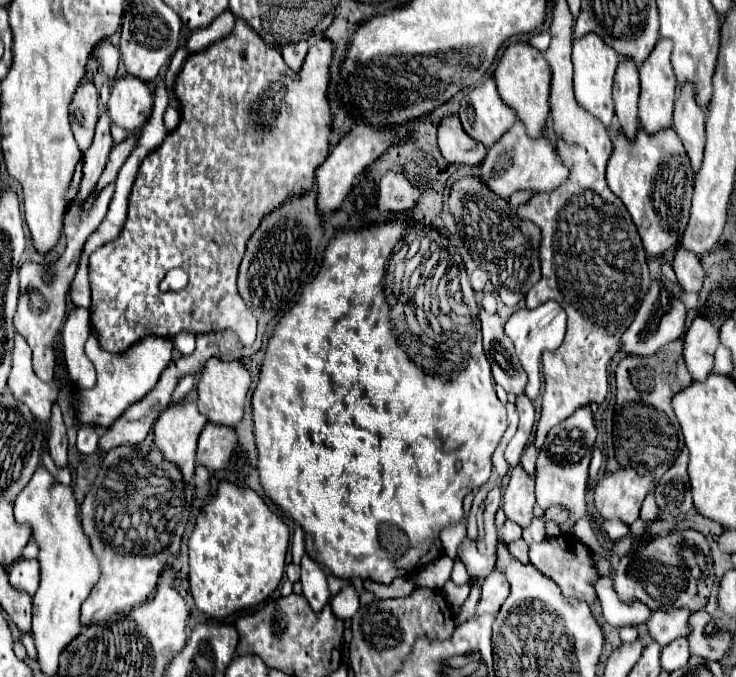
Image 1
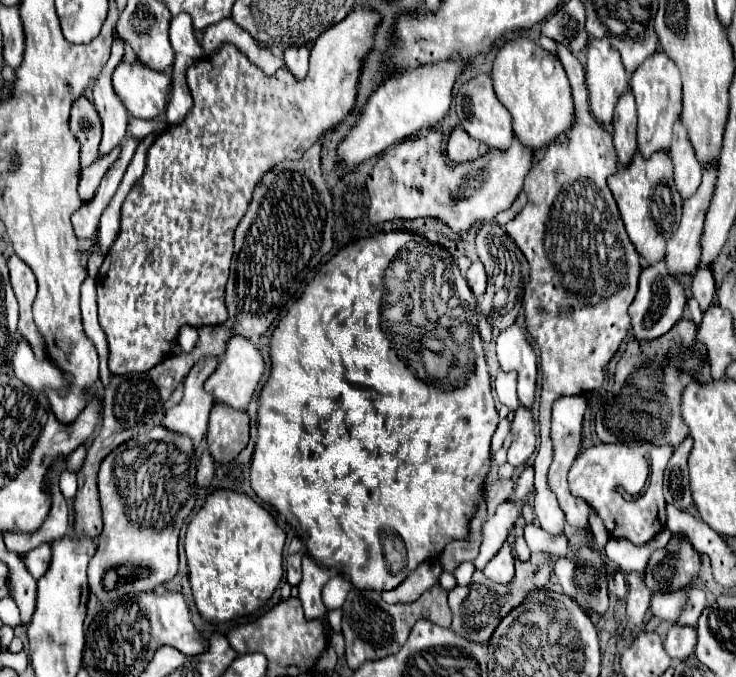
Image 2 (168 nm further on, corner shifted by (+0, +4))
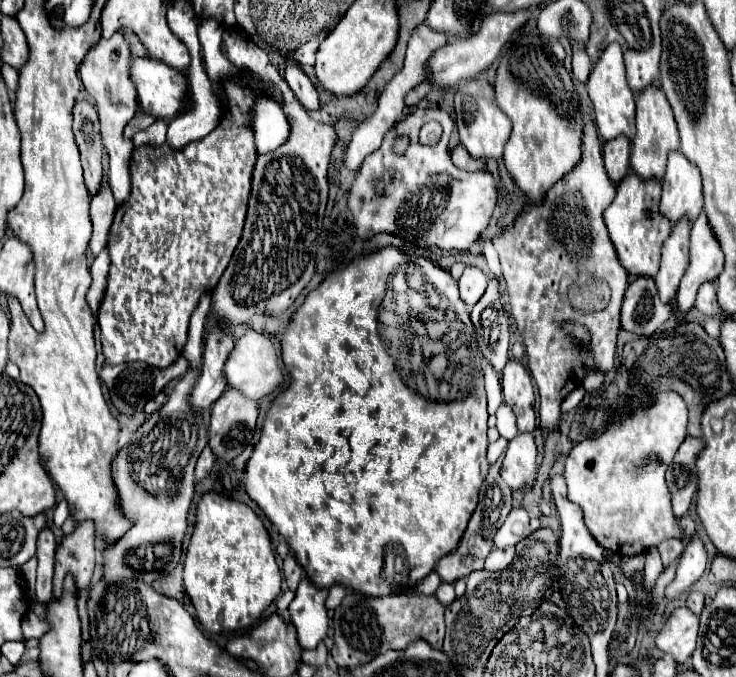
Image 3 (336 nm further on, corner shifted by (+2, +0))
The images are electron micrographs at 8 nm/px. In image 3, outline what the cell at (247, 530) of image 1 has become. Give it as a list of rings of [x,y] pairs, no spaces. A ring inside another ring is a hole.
[[[206,493],[198,501],[196,527],[184,559],[184,591],[208,633],[250,627],[280,595],[282,575],[260,517],[244,503]]]

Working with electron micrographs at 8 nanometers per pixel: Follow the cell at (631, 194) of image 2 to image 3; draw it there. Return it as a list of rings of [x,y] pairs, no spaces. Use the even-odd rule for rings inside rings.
[[[628,173],[616,189],[616,199],[610,203],[610,207],[604,209],[608,237],[616,249],[620,265],[624,265],[624,269],[632,277],[654,277],[660,267],[662,245],[672,229],[670,223],[658,211],[660,193],[662,185],[658,181],[642,181],[638,175]]]

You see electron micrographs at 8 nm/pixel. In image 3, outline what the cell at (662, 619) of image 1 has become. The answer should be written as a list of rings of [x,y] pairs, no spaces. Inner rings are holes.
[[[692,591],[692,593],[688,595],[688,599],[686,599],[686,607],[688,607],[692,613],[700,615],[700,611],[702,611],[702,607],[704,607],[704,595],[702,595],[700,591]]]

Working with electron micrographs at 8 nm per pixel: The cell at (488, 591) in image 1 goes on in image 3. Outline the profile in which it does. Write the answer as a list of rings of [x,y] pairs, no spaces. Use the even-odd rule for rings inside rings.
[[[506,547],[506,549],[494,549],[488,559],[486,559],[486,565],[484,569],[488,571],[502,571],[506,569],[514,559],[514,547]]]

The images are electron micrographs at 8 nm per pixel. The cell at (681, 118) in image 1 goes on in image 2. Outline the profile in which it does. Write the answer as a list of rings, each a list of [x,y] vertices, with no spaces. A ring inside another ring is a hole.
[[[680,119],[674,123],[674,137],[672,137],[672,147],[670,147],[670,157],[672,157],[672,163],[674,163],[676,187],[678,187],[680,195],[686,199],[700,187],[704,167],[696,159],[694,147],[690,145],[688,131],[686,131],[686,127]]]

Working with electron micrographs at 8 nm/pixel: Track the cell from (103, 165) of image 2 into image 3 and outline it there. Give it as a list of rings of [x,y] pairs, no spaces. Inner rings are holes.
[[[104,177],[104,187],[102,191],[92,197],[90,201],[90,219],[92,219],[92,239],[90,239],[90,251],[98,255],[106,247],[106,237],[108,229],[112,225],[116,211],[116,203],[112,197],[112,191],[108,187],[108,179]]]

